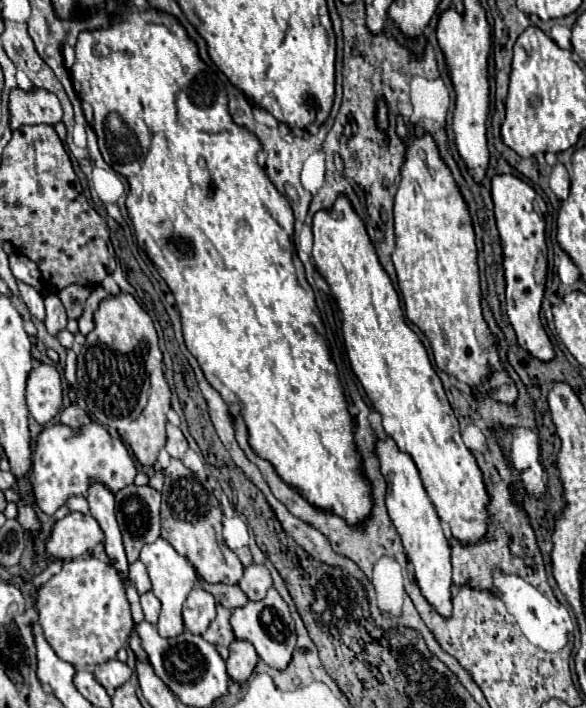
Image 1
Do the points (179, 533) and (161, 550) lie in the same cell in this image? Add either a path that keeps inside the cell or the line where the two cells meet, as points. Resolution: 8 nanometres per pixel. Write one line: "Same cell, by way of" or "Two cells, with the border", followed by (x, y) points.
Two cells, with the border (161, 538), (168, 541), (182, 557), (190, 561), (196, 570), (198, 579)

